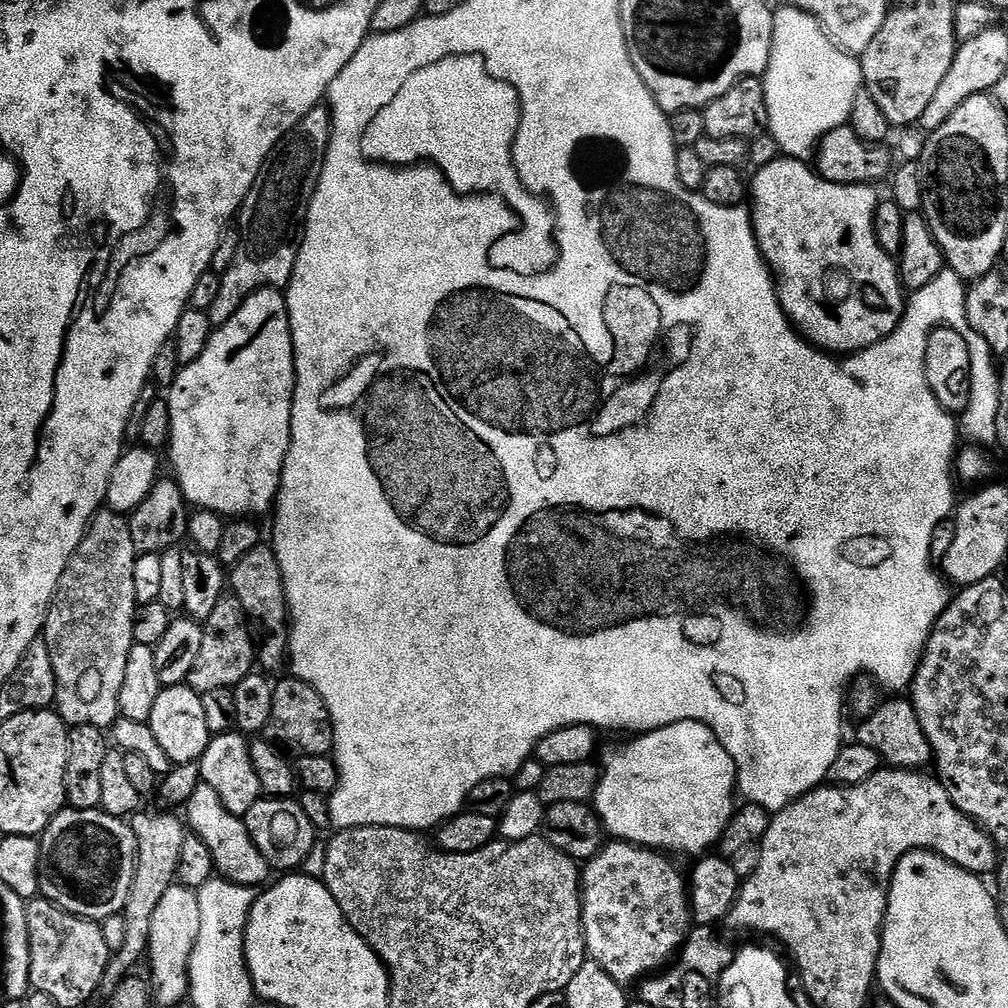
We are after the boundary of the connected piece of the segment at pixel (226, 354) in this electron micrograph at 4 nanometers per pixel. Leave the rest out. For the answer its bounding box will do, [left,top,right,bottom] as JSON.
[166,288,296,518]

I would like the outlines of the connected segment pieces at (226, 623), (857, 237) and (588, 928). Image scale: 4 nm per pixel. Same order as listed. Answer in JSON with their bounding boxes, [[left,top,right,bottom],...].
[[187,598,257,694],[750,158,906,354],[580,842,693,986]]

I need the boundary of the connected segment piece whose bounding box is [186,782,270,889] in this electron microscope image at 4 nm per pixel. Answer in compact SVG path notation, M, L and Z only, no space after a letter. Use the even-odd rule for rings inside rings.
M201 782L194 790L194 794L190 794L186 811L188 811L186 824L191 835L202 838L202 842L206 842L206 847L210 849L210 854L216 863L216 872L223 879L241 889L252 888L255 884L264 886L269 883L270 869L266 858L262 858L262 850L258 850L258 846L254 846L243 819L230 814L230 810L226 810L226 806L222 806L218 793L211 786L206 786Z

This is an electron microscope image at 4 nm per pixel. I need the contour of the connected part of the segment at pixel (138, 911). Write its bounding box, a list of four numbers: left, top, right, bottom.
[102,810,186,994]

